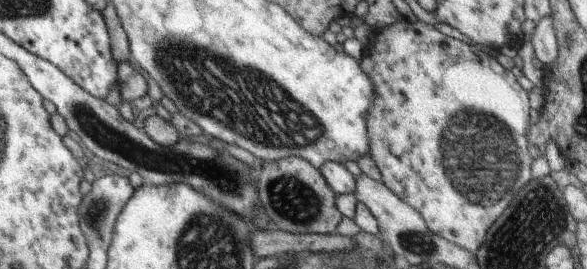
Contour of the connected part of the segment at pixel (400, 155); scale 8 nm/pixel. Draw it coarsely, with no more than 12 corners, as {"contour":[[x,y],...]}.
{"contour":[[401,17],[358,61],[368,156],[475,253],[532,180],[531,91]]}

